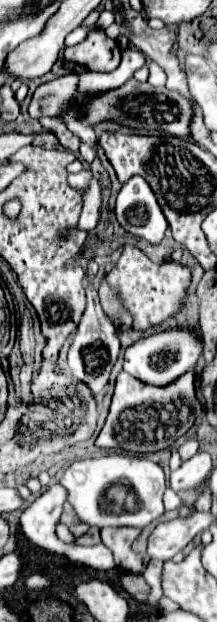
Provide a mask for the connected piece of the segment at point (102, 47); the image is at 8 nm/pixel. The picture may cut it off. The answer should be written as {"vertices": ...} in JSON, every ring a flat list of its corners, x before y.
{"vertices":[[96,29,76,47,64,51,66,61,86,65,90,71,112,71,120,63,120,47,104,31]]}

